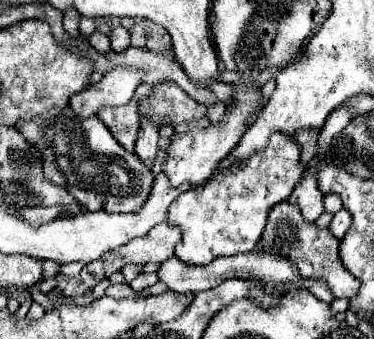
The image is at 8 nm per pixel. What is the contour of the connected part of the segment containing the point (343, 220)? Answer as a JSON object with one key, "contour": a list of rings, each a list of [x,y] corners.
{"contour":[[[341,208],[341,210],[333,216],[333,222],[331,222],[329,230],[333,230],[333,236],[343,238],[345,232],[349,230],[349,226],[351,226],[351,214],[349,214],[349,210]]]}

